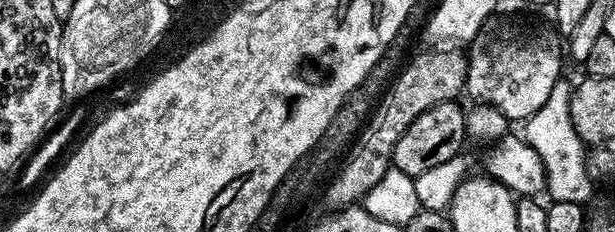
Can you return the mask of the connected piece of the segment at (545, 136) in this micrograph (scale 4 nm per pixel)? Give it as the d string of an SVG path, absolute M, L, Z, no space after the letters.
M560 77L550 91L548 99L524 124L524 140L528 141L546 169L547 195L557 202L577 202L586 204L595 195L593 181L589 175L591 169L587 158L587 149L573 127L571 115L572 82Z

